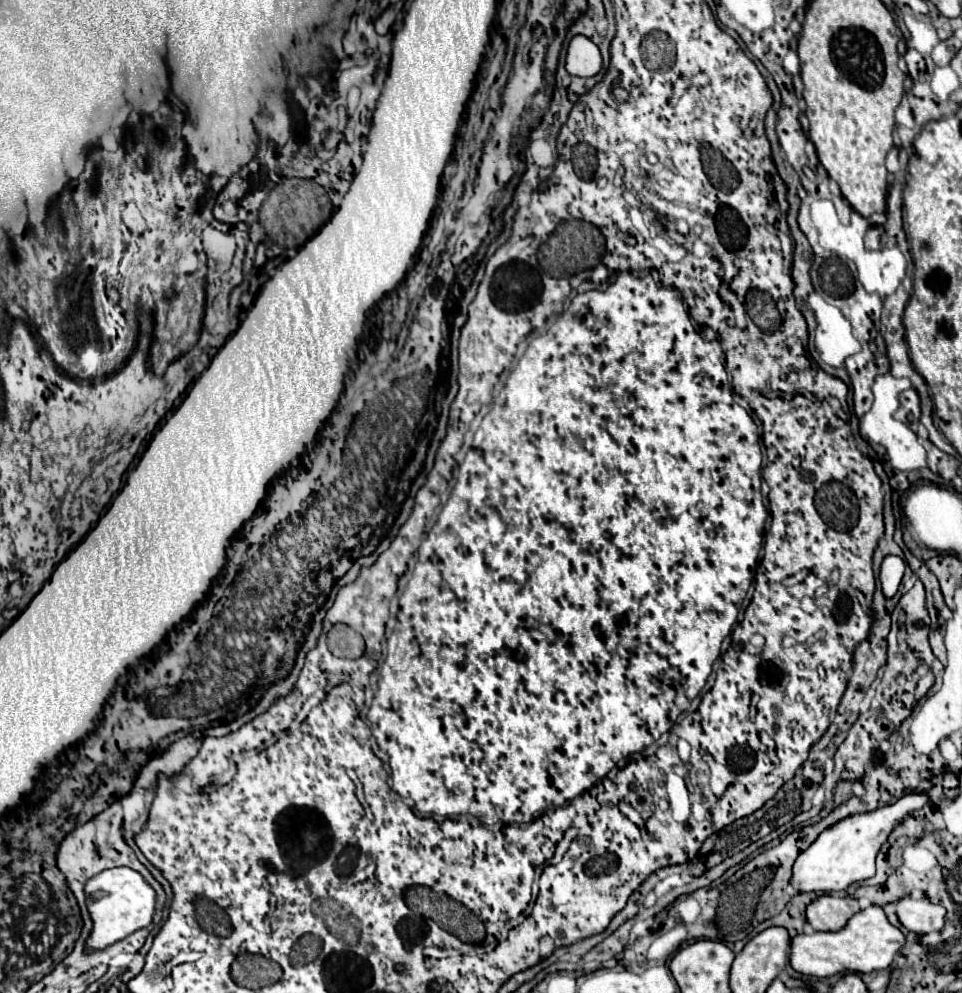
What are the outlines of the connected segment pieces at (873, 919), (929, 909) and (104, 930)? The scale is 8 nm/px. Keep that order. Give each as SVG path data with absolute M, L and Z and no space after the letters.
M871 905L859 911L851 921L833 933L813 933L813 935L799 935L791 941L789 963L795 971L813 977L831 977L835 973L873 973L887 969L899 949L905 945L905 935L901 929L889 923L883 907Z
M905 897L903 901L897 901L897 915L903 927L915 933L931 933L941 931L945 925L945 907L931 903L929 899L915 901Z
M113 867L113 869L101 871L99 875L87 881L85 893L87 893L87 907L93 919L93 933L89 935L85 945L87 951L103 949L115 941L121 941L133 931L143 929L153 921L157 893L143 879L143 875L131 867Z

